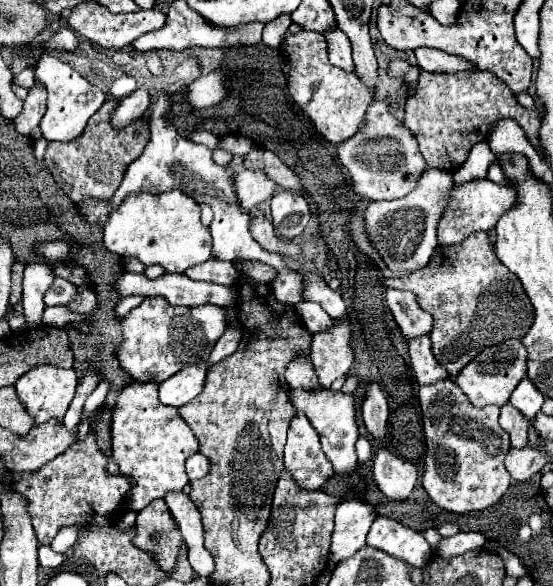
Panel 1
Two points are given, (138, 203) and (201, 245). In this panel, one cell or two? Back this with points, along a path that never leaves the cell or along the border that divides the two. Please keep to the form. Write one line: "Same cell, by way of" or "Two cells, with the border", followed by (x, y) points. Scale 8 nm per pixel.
Same cell, by way of (148, 206)

